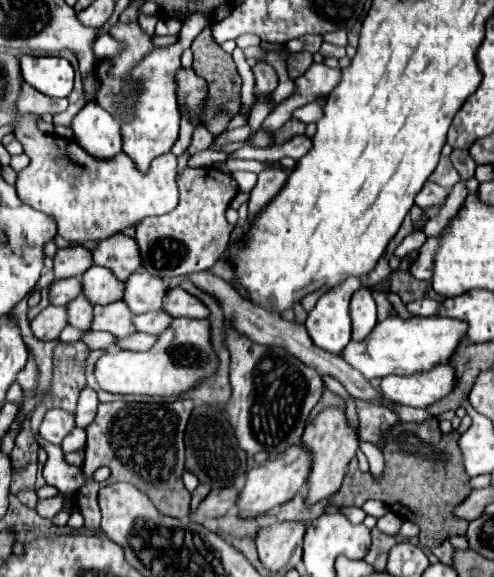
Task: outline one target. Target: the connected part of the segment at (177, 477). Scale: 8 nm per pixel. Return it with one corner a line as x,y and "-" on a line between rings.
125,400
99,404
95,420
85,428
87,446
85,446
85,462
81,466
85,484
73,494
73,500
85,518
87,530
99,530
101,522
97,490
103,484
97,484
93,480
93,472
101,466
107,466
111,470
111,476
105,480
105,484
131,482
135,488
139,488
149,496
149,500
157,506
161,514
173,518
189,516
191,494
183,486
181,476
185,472
183,432
191,416
191,410
193,410
193,400
173,400
147,406

